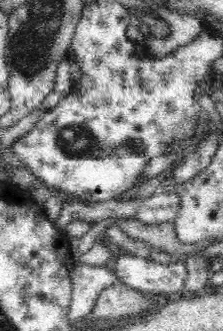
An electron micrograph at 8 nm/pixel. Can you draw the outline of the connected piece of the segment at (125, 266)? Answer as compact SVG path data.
M118 254L109 268L116 273L119 281L156 299L184 293L188 275L186 264L182 261L163 265L155 260L130 254Z

